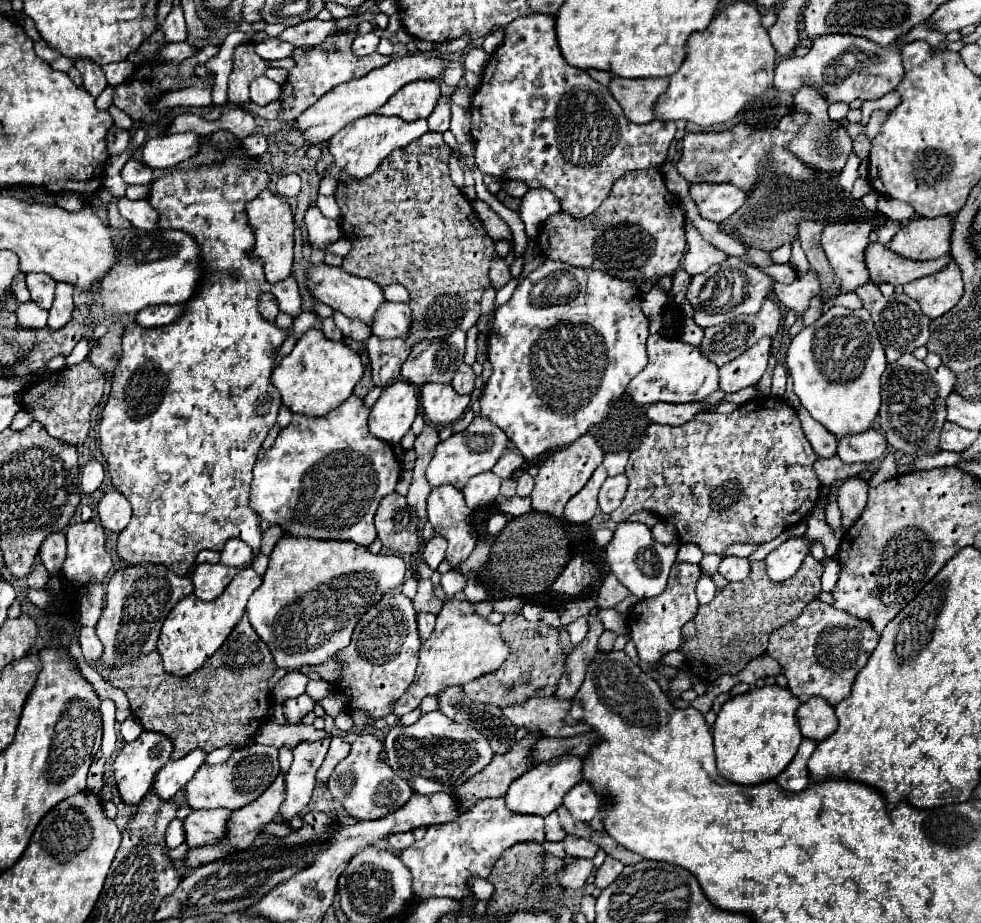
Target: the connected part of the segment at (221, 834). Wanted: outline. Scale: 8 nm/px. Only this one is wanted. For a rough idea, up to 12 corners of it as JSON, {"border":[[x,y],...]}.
{"border":[[192,810],[184,818],[190,848],[218,846],[230,810]]}

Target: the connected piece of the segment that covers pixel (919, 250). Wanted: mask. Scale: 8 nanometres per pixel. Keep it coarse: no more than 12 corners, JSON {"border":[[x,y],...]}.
{"border":[[916,218],[890,240],[912,260],[950,252],[952,218]]}

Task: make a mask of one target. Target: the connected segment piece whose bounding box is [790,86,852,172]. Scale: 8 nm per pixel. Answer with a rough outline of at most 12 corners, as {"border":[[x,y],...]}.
{"border":[[812,86],[794,94],[810,120],[792,152],[816,170],[842,170],[852,150]]}

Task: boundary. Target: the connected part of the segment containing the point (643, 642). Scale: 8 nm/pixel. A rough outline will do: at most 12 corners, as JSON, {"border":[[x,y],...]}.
{"border":[[676,564],[656,598],[628,614],[638,656],[660,662],[682,646],[698,610],[698,564]]}

